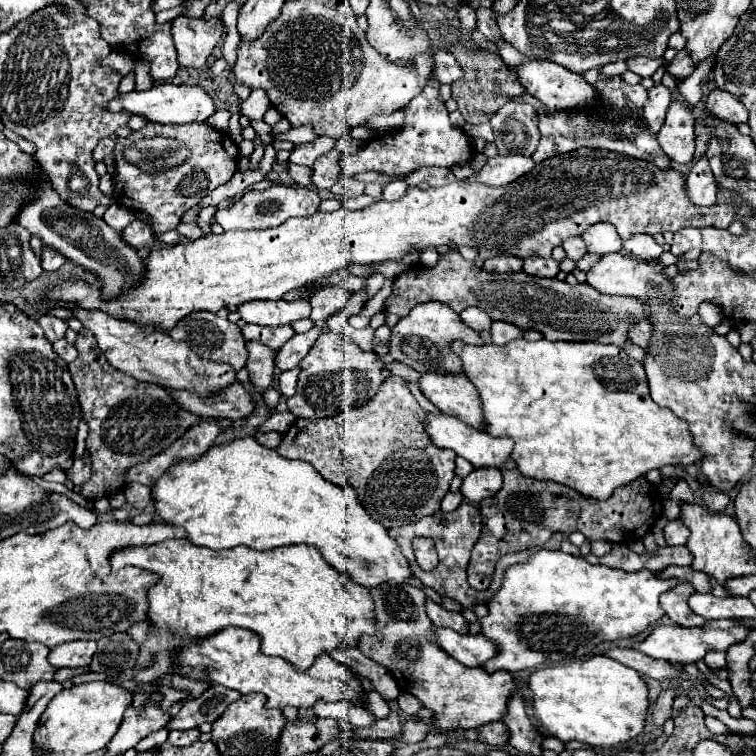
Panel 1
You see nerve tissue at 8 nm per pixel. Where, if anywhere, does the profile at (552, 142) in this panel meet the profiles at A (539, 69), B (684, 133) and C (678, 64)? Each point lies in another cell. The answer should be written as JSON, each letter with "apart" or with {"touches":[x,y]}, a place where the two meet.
{"A":{"touches":[582,106]},"B":{"touches":[662,148]},"C":"apart"}

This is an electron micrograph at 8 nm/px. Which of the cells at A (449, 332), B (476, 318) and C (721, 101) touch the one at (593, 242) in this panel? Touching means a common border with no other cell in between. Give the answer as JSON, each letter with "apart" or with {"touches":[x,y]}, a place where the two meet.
{"A":"apart","B":"apart","C":"apart"}

